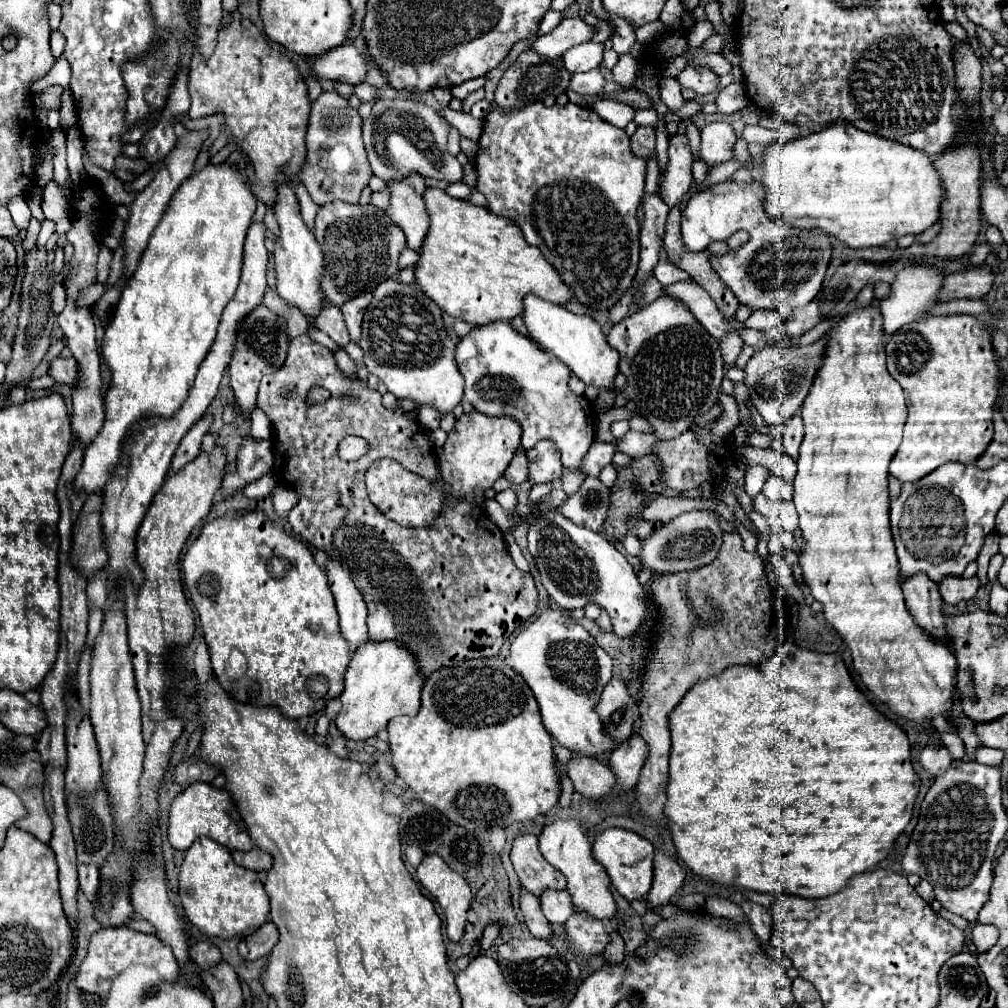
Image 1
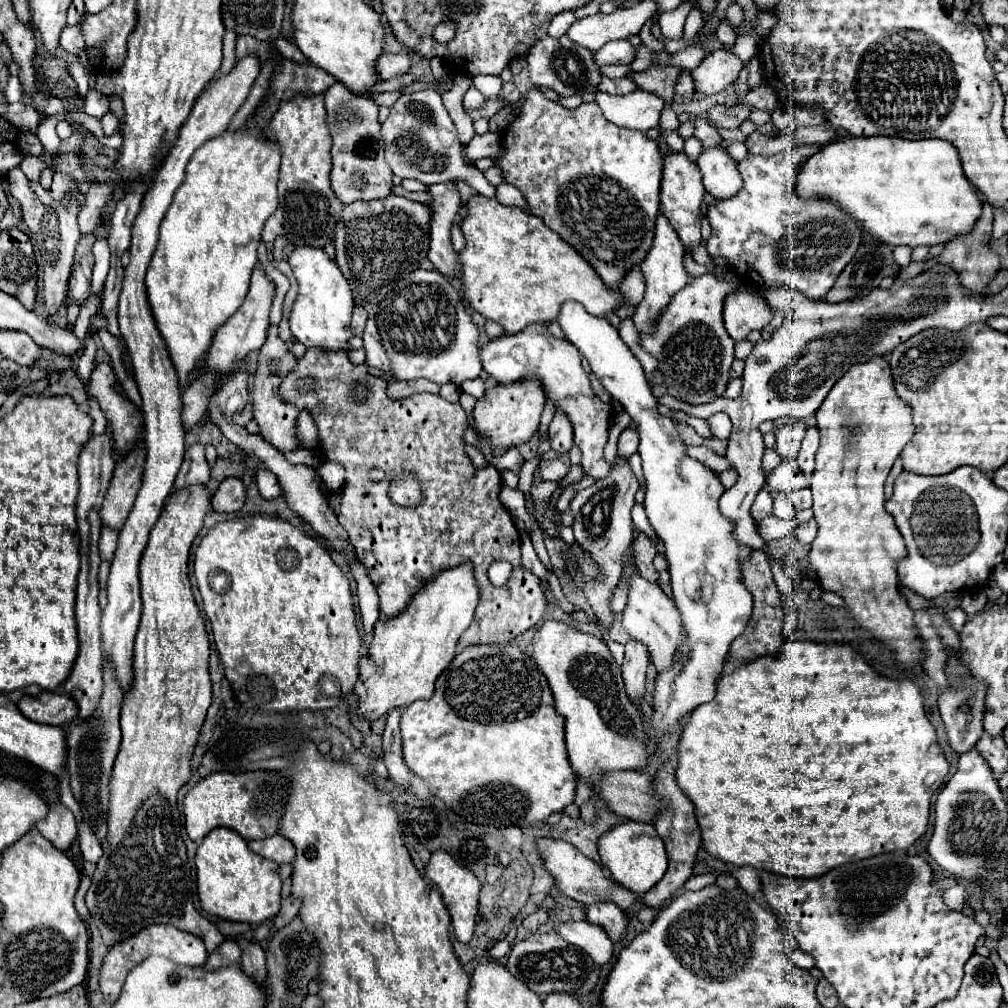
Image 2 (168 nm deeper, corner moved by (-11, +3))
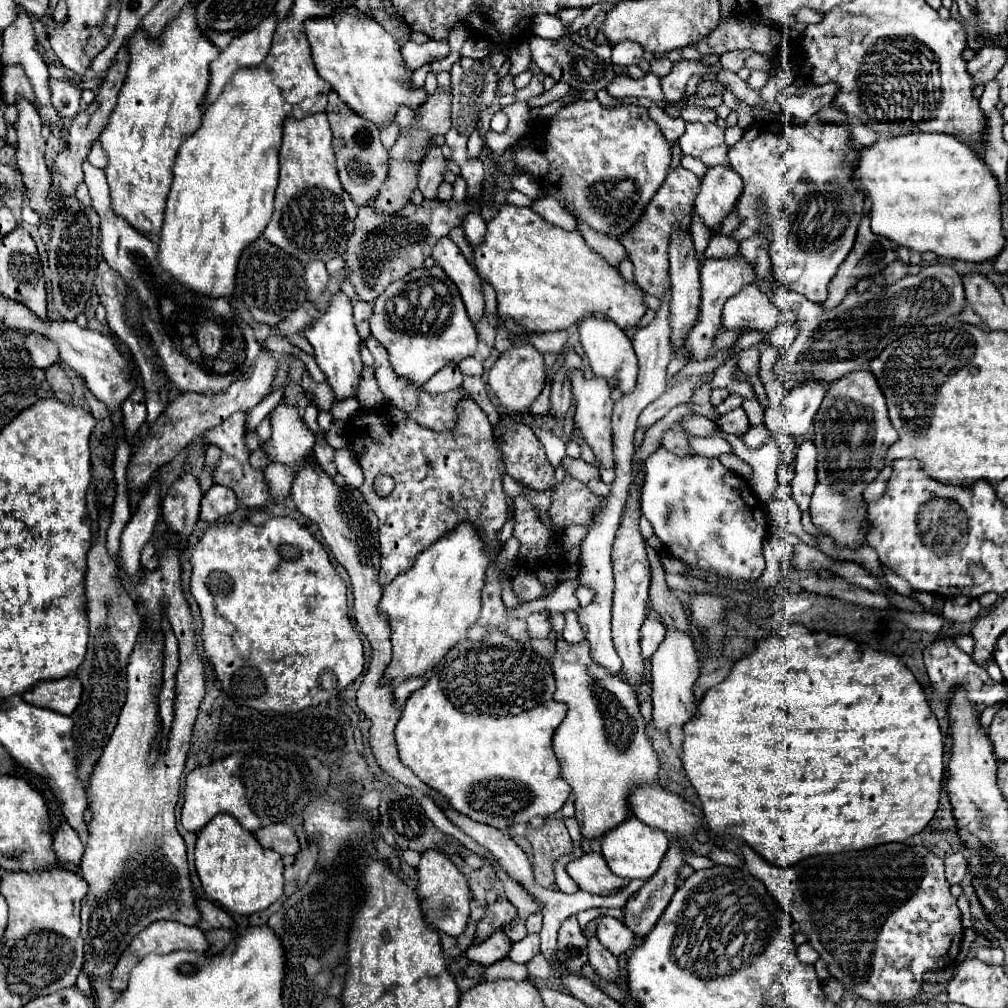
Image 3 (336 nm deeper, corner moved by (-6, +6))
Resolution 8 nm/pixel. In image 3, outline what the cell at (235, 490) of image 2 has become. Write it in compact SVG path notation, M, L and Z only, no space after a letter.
M213 485L209 491L203 493L201 497L201 511L199 511L199 519L213 523L223 515L233 513L239 507L237 497L231 489L225 489L221 485Z

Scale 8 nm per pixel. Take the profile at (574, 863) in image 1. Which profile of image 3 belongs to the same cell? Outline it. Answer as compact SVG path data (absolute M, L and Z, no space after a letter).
M601 917L599 925L597 925L597 939L615 957L629 951L635 943L633 931L627 929L627 925L615 917Z

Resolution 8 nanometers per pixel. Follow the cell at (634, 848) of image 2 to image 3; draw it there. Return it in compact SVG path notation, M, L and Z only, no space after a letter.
M629 817L623 821L617 829L609 831L601 839L601 853L607 859L611 871L619 877L629 877L629 879L649 879L657 873L667 849L669 849L669 835L661 829L653 829L639 821L637 817Z

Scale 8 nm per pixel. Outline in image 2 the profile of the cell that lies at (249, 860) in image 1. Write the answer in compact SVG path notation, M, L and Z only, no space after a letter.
M274 834L266 840L254 840L254 842L248 842L250 850L256 852L258 856L262 858L268 858L276 864L288 864L294 860L294 846L282 838L280 834Z

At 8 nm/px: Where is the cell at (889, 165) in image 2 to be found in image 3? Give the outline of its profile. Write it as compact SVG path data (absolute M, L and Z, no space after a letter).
M909 133L909 135L899 135L893 139L879 139L873 147L861 151L859 167L855 169L855 185L857 185L857 189L863 189L865 195L869 197L873 233L887 237L897 245L909 247L911 251L917 251L917 253L933 251L943 259L961 259L961 261L971 261L971 263L983 263L983 261L993 261L1007 245L1007 239L1003 233L1003 215L1001 215L1001 195L1003 193L1001 193L999 181L995 179L995 175L991 173L991 167L983 161L983 157L977 151L953 135L947 135L947 133Z

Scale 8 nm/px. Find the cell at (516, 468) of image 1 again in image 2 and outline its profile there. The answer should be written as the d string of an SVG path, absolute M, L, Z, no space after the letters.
M540 460L538 476L542 480L562 480L568 472L568 466L562 460Z

